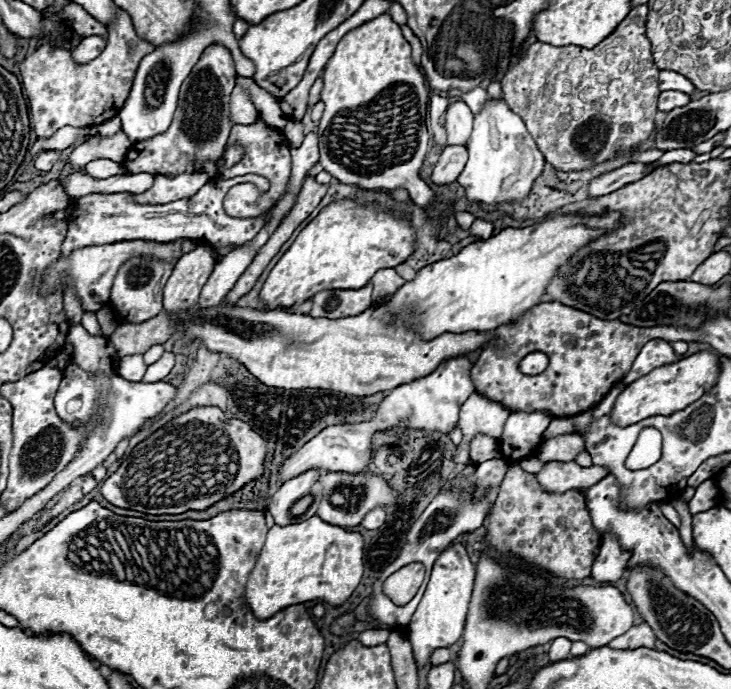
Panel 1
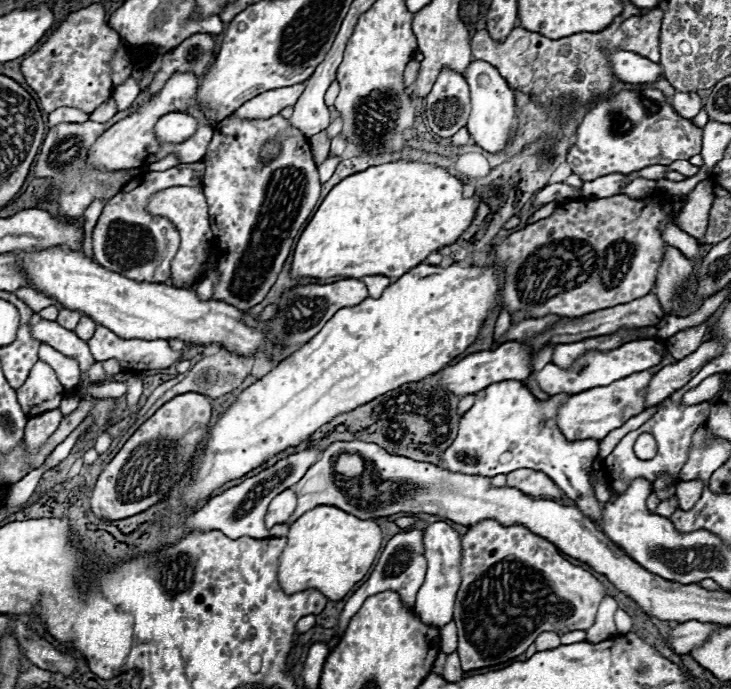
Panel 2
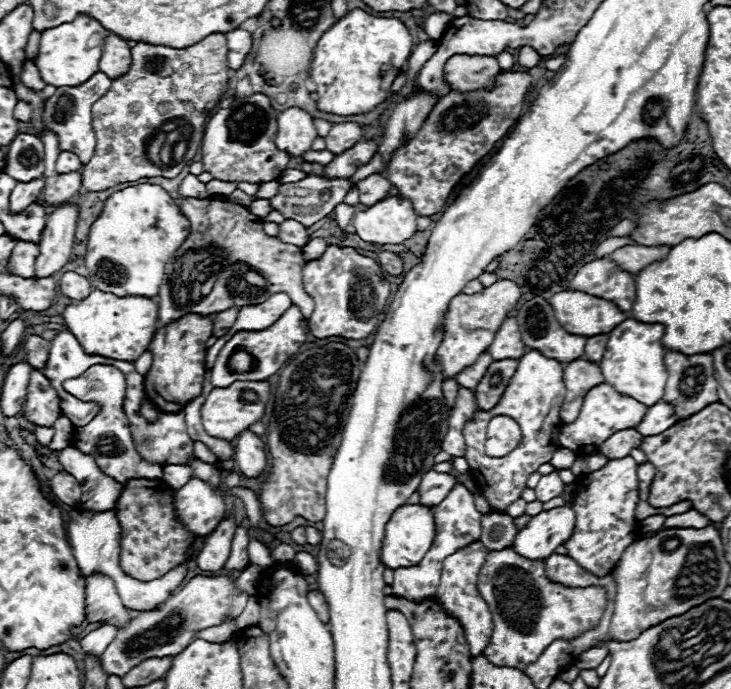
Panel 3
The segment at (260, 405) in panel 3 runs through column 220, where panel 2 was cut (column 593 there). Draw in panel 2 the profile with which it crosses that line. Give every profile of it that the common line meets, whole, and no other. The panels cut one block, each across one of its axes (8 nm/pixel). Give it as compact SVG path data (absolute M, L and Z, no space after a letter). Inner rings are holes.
M644 370L644 372L636 372L632 376L614 380L608 386L596 386L596 388L572 394L564 404L560 404L558 414L556 414L556 424L558 424L560 432L568 440L586 440L586 438L602 440L610 430L618 428L628 418L640 414L646 408L644 392L646 392L650 378L652 378L652 374L648 370Z

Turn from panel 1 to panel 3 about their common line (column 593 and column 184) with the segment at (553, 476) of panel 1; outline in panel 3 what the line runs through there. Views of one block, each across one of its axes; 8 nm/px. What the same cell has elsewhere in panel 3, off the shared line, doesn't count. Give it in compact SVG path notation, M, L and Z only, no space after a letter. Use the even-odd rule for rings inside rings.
M182 464L164 466L162 480L166 480L166 484L170 484L172 488L182 488L186 484L186 480L190 480L190 478L192 478L192 470L188 466L182 466Z

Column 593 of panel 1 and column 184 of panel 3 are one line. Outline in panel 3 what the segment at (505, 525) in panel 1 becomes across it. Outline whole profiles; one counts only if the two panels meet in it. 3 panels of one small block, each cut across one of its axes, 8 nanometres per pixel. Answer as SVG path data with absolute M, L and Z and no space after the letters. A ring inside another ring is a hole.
M128 480L114 512L122 526L120 566L126 574L136 580L154 580L162 578L178 564L190 562L186 552L194 546L196 536L178 520L172 488L164 480Z

